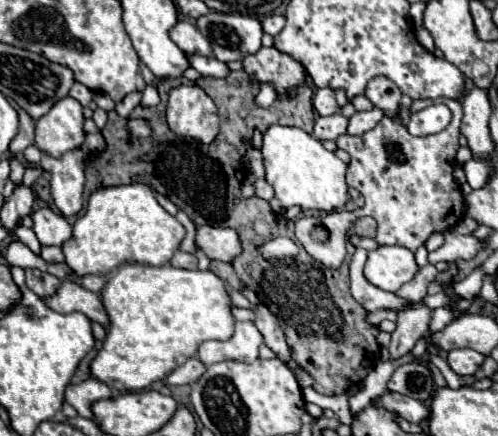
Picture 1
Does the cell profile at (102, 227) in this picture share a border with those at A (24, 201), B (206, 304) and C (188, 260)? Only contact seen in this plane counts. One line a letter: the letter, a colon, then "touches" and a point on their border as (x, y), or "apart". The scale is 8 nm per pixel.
A: apart
B: touches (137, 263)
C: touches (172, 256)

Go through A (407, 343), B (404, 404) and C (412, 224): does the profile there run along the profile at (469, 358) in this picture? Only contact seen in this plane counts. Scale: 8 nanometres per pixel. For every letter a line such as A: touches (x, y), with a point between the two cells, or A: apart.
A: apart
B: apart
C: apart

